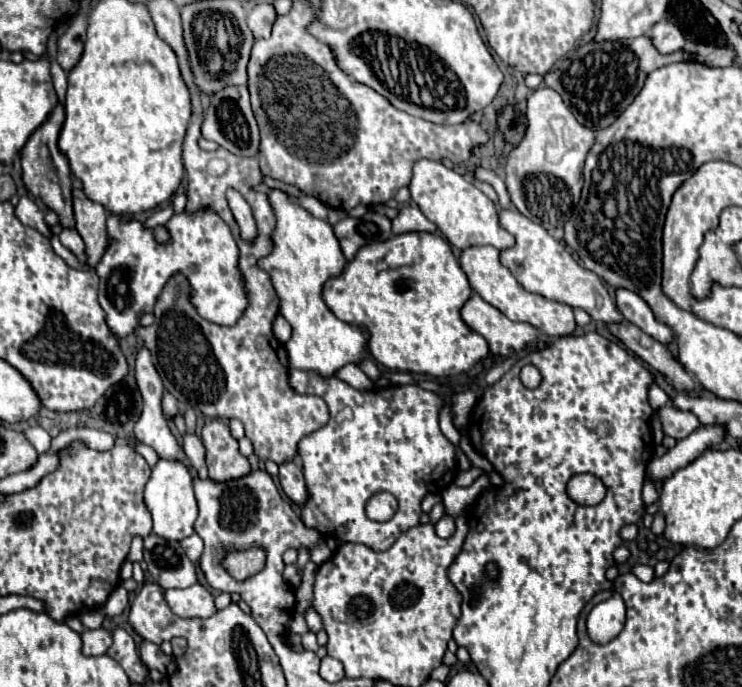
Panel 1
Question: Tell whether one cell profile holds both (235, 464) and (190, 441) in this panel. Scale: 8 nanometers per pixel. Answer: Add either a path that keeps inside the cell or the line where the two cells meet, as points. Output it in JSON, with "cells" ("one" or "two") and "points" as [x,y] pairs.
{"cells":"two","points":[[198,433],[201,437],[201,440],[203,441],[206,450],[208,477]]}

